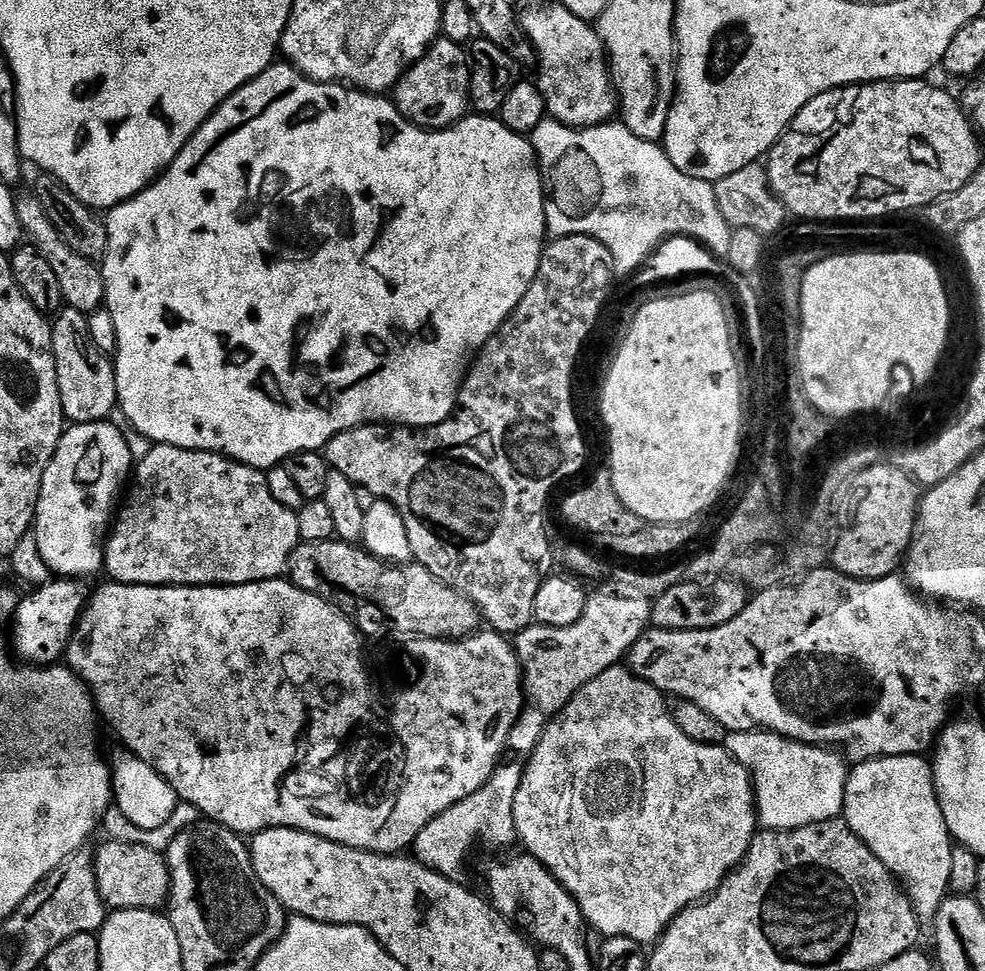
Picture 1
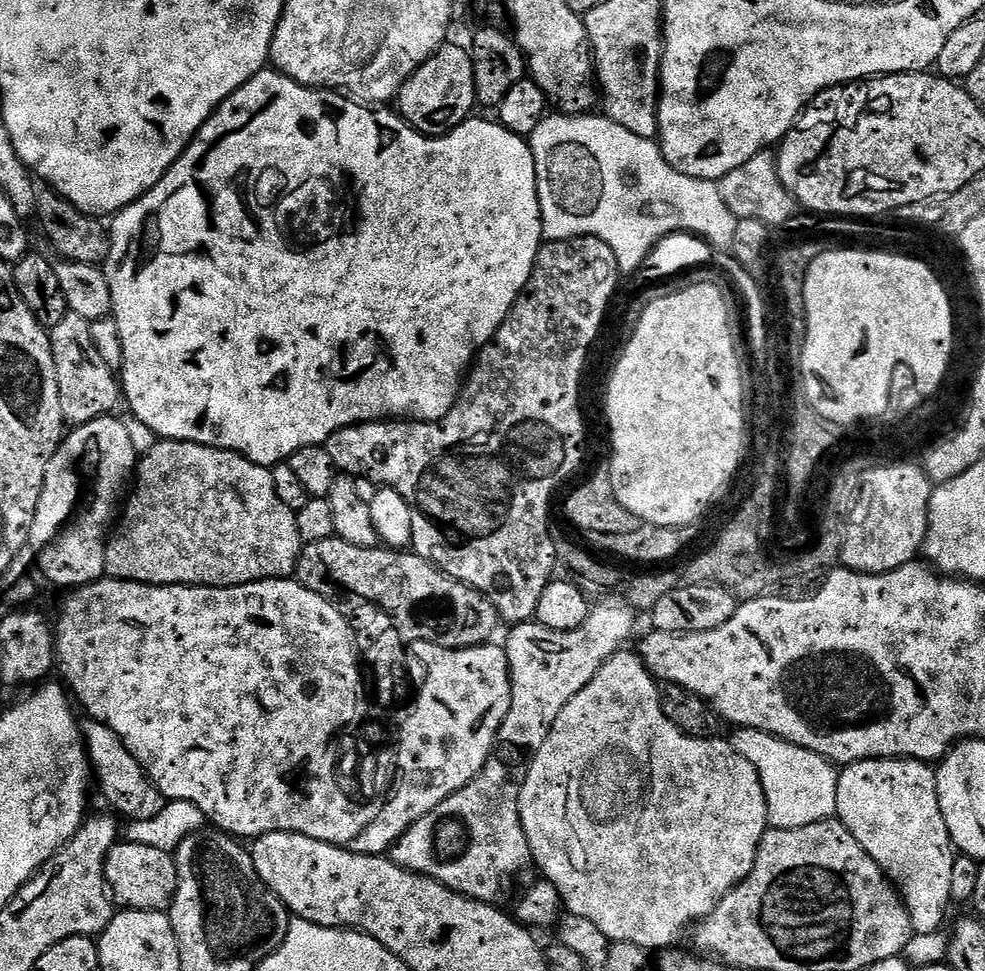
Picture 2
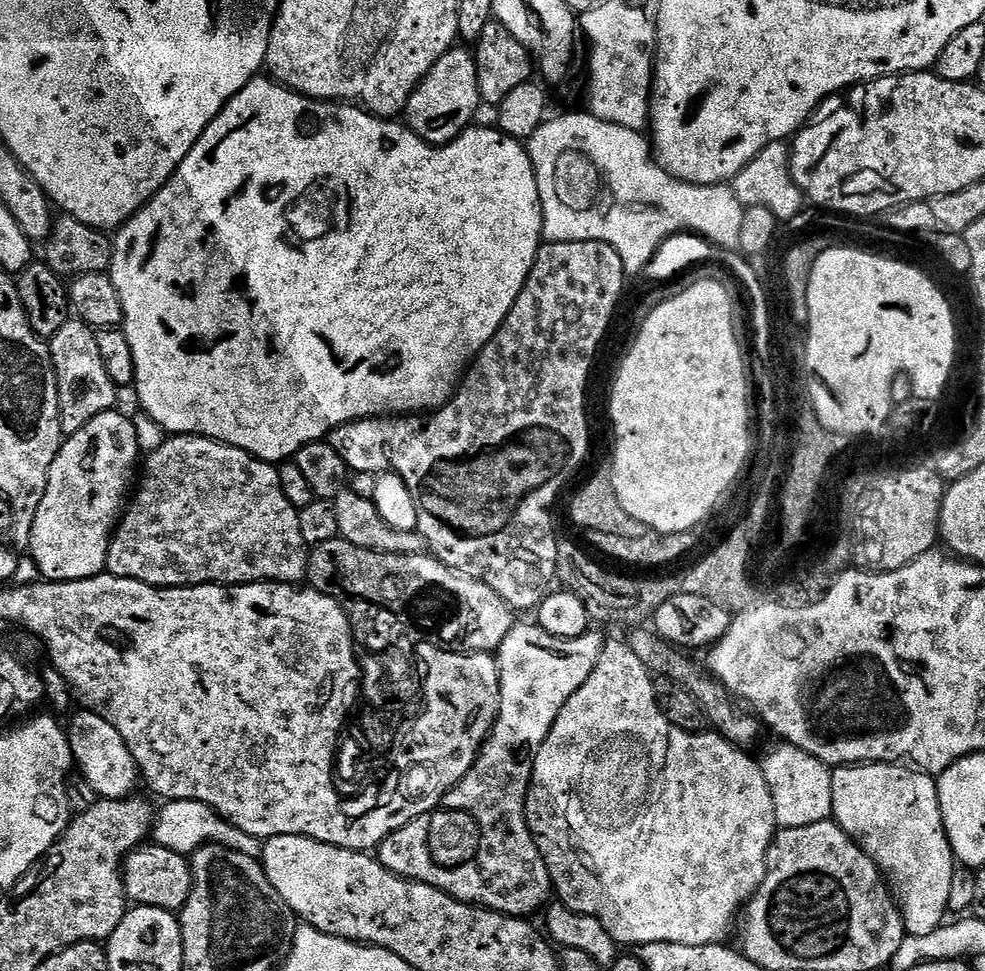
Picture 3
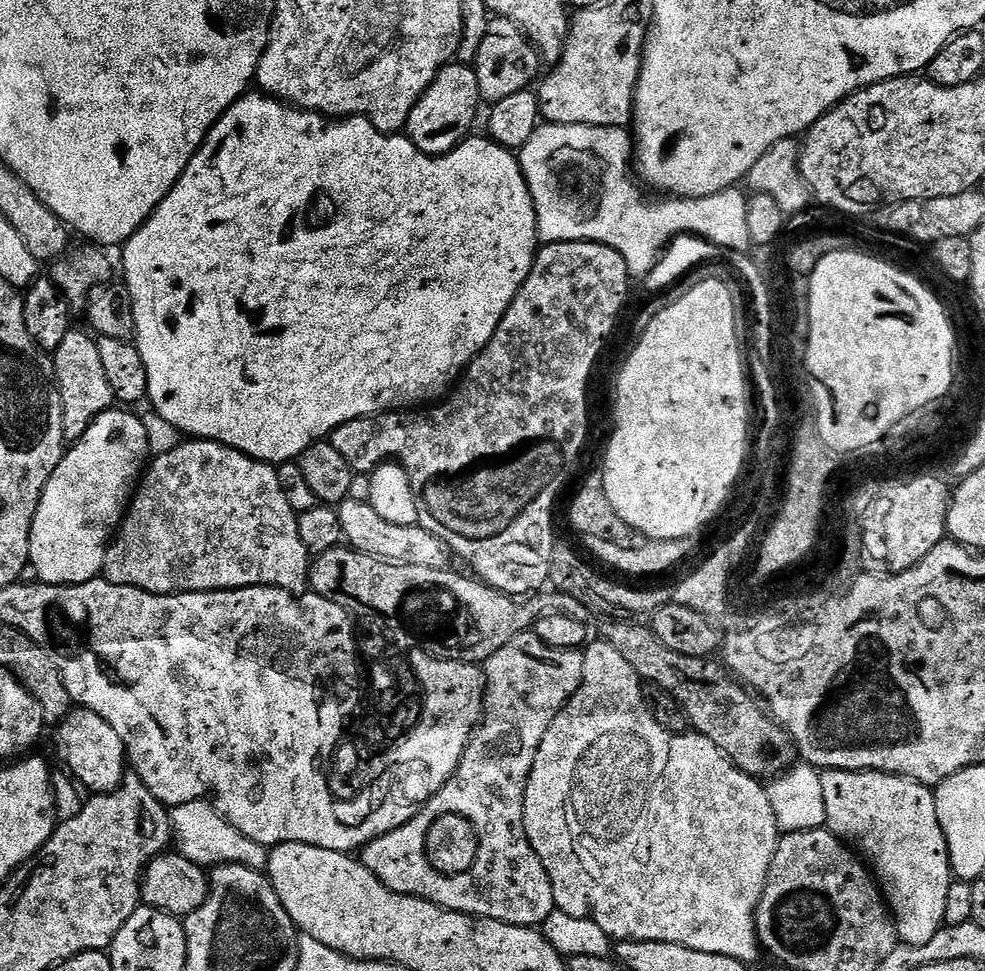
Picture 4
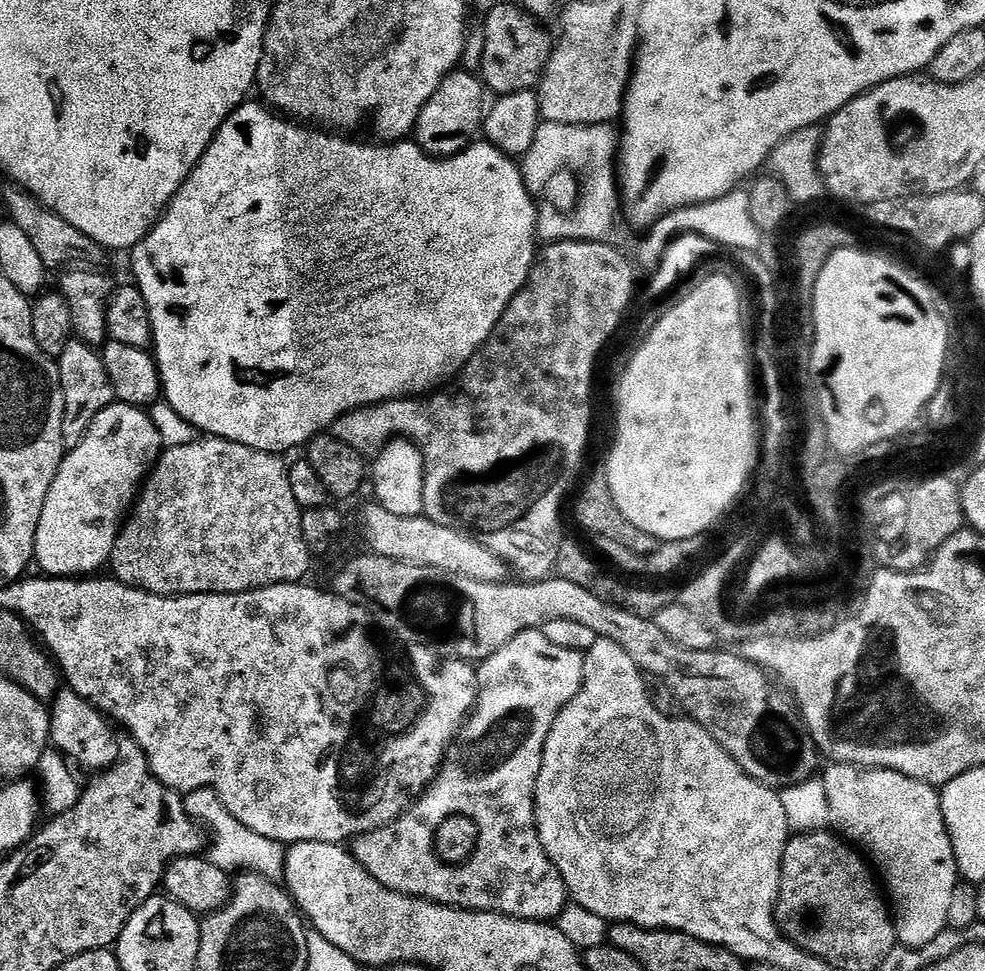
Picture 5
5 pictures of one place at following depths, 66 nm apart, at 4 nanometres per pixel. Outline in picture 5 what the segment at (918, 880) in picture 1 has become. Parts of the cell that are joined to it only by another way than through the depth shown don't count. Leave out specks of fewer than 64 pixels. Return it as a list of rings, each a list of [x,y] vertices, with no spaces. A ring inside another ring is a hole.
[[[835,762],[827,766],[822,779],[830,802],[828,823],[849,845],[859,849],[878,873],[890,901],[897,941],[905,948],[921,948],[934,942],[934,938],[948,927],[946,917],[950,898],[958,883],[956,855],[944,821],[940,792],[933,785],[885,768],[858,768],[855,764]]]

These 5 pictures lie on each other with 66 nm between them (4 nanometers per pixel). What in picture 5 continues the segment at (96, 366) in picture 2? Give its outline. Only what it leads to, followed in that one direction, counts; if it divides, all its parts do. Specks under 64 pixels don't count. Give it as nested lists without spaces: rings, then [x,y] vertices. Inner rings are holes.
[[[72,338],[65,344],[62,354],[56,360],[56,369],[60,375],[62,398],[64,399],[64,417],[62,418],[62,438],[65,449],[78,446],[90,430],[90,422],[114,402],[110,378],[106,374],[103,355],[93,345],[83,344]]]

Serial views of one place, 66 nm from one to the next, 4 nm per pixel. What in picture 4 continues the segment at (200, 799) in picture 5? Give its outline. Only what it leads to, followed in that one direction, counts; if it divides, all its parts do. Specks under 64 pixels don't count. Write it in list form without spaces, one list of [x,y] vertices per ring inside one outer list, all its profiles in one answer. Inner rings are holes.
[[[207,799],[191,800],[185,804],[175,805],[171,809],[172,831],[175,839],[180,840],[178,851],[181,856],[190,858],[190,862],[201,866],[214,866],[218,863],[249,864],[252,868],[263,869],[268,863],[265,845],[254,842],[229,824],[218,811],[215,803]]]

